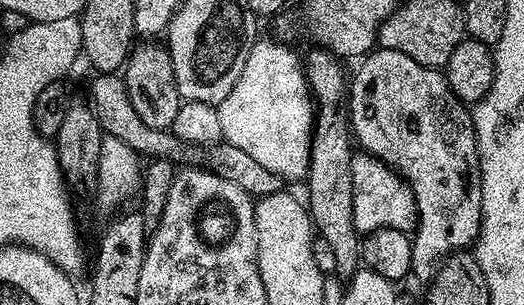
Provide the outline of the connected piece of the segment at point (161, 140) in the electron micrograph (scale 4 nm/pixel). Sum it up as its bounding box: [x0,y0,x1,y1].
[90,73,196,165]

